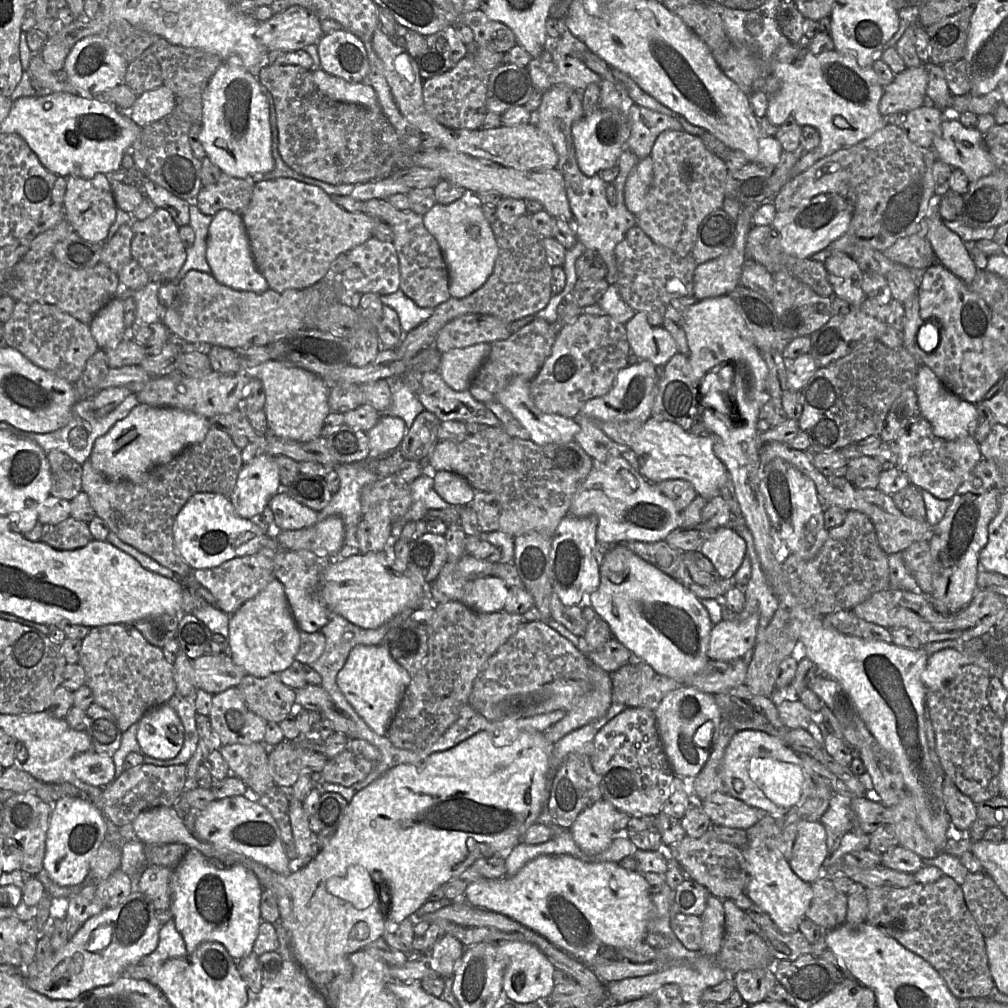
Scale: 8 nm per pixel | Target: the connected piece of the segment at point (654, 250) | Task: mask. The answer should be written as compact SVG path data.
M633 226L615 247L618 278L615 285L621 298L636 312L644 312L652 326L662 326L668 304L677 298L693 296L694 272L698 264L691 254L680 256L673 251L655 243L640 227Z

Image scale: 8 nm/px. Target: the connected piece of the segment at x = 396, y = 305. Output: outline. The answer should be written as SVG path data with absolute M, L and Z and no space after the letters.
M401 288L392 294L380 296L380 299L383 306L389 306L396 311L405 334L425 322L435 309L418 306L412 299L406 296Z

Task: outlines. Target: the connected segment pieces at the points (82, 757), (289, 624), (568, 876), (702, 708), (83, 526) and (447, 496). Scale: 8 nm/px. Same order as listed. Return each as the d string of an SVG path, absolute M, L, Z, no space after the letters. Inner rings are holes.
M81 753L72 759L71 765L77 778L95 787L106 787L116 778L114 762L106 754Z
M272 580L256 597L245 602L229 620L230 657L247 675L264 678L279 674L295 660L300 631L293 618L283 585Z
M566 854L541 855L513 875L471 883L463 897L472 906L518 921L586 966L593 965L606 950L632 948L644 942L653 913L649 885L644 874L621 867L617 862L585 862Z
M682 685L669 692L654 713L662 743L666 745L675 775L687 782L693 780L709 758L722 721L714 695Z
M68 517L58 524L43 525L40 541L56 550L76 550L93 539L88 523Z
M439 470L432 474L436 492L447 503L462 507L473 502L476 491L464 477L448 470Z

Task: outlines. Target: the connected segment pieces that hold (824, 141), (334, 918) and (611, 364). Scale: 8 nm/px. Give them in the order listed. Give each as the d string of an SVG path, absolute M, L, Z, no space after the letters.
M790 42L776 51L773 57L772 74L780 80L781 87L776 93L769 96L765 115L773 125L780 126L788 118L794 118L801 127L813 126L820 134L821 141L815 154L802 158L790 171L789 179L796 177L803 169L810 167L821 158L869 138L887 124L887 118L882 116L879 111L879 102L884 93L884 87L880 84L873 68L862 68L854 58L845 56L835 49L815 54L807 48L805 42Z
M521 731L513 742L497 747L493 743L492 734L479 732L458 745L434 753L415 764L396 766L358 792L352 801L348 802L343 819L329 843L305 865L295 865L295 870L290 874L282 875L263 864L251 861L250 865L263 889L270 888L277 896L279 921L290 934L295 962L304 972L309 982L324 995L328 1007L328 988L339 975L342 975L352 954L362 952L368 944L382 938L386 933L395 931L401 921L416 914L436 888L466 870L476 859L490 856L506 858L513 848L521 843L525 831L538 822L545 805L547 806L552 745L552 743L546 741L543 732Z
M581 313L556 336L551 354L530 383L530 396L542 412L575 418L591 399L608 393L617 374L636 362L626 328L609 315Z

